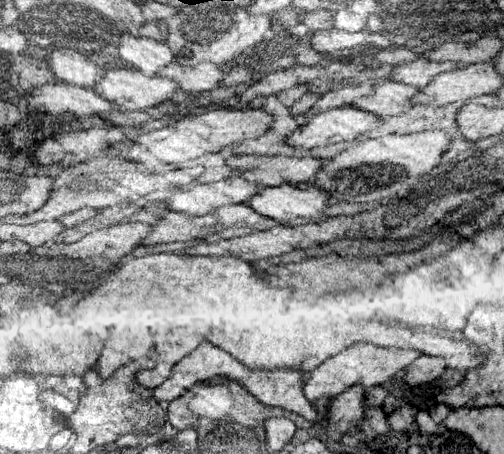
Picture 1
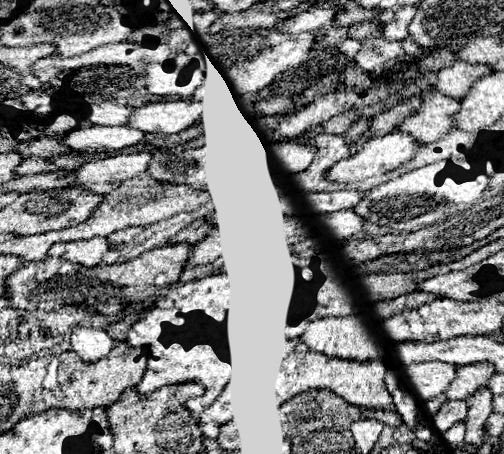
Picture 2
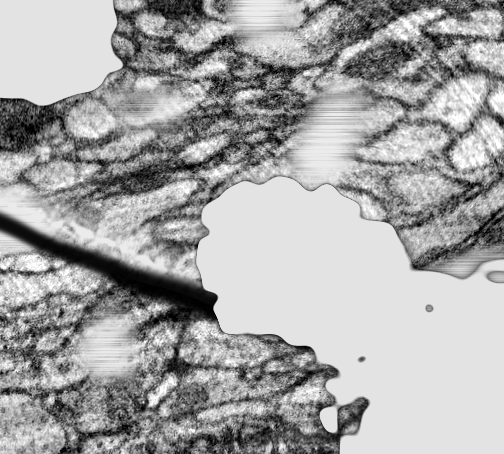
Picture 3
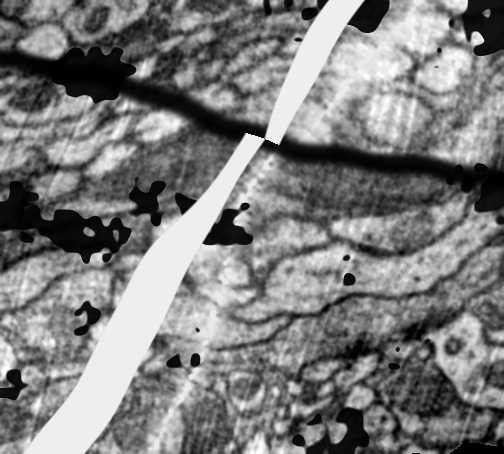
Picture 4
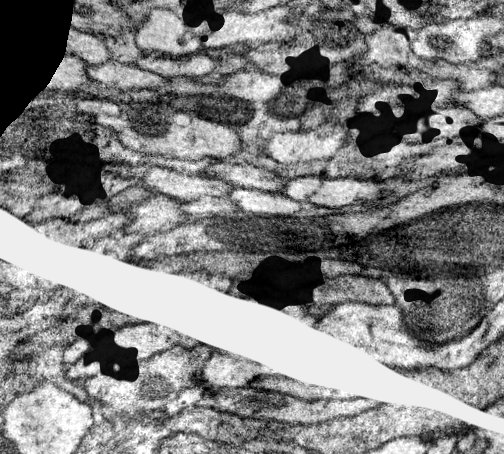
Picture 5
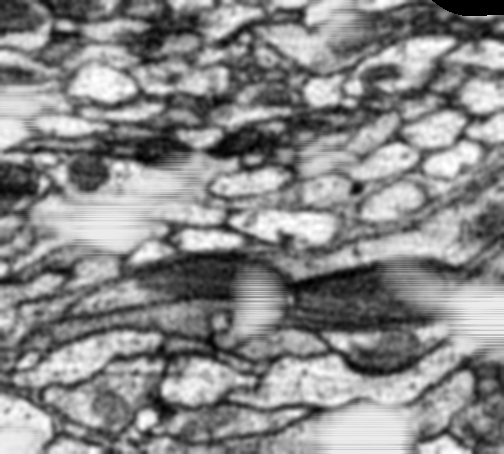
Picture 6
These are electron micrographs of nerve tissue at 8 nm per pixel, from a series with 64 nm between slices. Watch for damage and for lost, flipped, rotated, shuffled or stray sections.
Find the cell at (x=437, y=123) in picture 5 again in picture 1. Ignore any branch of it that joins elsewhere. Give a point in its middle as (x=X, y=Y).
(x=477, y=79)

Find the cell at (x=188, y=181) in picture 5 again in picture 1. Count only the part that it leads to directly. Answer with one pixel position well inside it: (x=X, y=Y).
(x=202, y=200)

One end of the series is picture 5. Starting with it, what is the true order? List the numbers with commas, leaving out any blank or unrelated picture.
5, 6, 4, 3, 2, 1

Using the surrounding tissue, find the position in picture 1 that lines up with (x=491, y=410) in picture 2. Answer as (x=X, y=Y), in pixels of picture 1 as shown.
(x=434, y=401)

